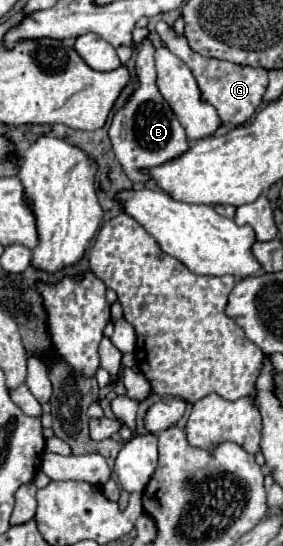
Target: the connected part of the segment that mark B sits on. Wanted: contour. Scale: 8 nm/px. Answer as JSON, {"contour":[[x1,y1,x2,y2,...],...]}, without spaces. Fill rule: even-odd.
{"contour":[[145,37,141,41,141,45,137,47,137,57,135,57,135,69,141,79,141,87,131,95,127,105,115,113,113,123,109,127,113,151,119,159,119,163,123,165,127,177,133,183,137,183,137,181,149,183,151,177,145,173,147,167,165,165,165,163,181,157,189,149,189,141,185,137,181,123,177,121,175,113,171,111,171,107,167,105,167,101,163,99,163,95,159,93,159,89,155,85,153,53,155,53,155,47,149,41,149,37]]}

